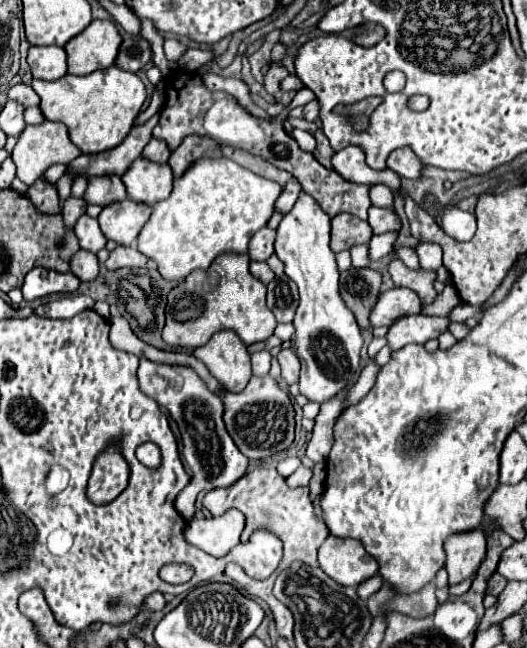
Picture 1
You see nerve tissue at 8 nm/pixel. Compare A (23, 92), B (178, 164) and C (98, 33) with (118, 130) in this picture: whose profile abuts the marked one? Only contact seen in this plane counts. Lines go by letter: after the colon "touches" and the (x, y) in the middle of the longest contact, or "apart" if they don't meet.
A: touches (37, 94)
B: apart
C: touches (90, 72)

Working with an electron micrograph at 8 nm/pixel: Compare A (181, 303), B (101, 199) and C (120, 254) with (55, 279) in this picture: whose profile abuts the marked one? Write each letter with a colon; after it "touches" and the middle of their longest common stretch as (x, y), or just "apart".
A: apart
B: apart
C: apart

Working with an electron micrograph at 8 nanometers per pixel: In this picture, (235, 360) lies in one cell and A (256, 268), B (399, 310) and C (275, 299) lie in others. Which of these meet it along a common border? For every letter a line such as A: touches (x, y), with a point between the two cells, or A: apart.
A: apart
B: apart
C: apart

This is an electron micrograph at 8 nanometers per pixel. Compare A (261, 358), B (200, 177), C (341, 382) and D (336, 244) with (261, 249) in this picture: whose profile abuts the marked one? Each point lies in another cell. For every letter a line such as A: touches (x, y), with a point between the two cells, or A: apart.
A: apart
B: touches (255, 232)
C: touches (274, 242)
D: apart

